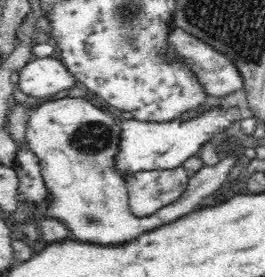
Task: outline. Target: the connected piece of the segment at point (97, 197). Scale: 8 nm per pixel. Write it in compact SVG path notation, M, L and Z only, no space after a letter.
M72 94L57 101L44 102L38 107L29 109L25 139L29 151L33 151L39 159L40 176L44 180L46 190L50 192L49 200L46 201L46 215L64 222L75 239L86 243L105 243L105 245L122 243L122 241L136 239L144 231L150 231L150 229L160 227L164 223L176 221L178 217L188 215L190 211L197 209L199 202L204 197L216 193L234 163L245 162L244 156L238 151L235 153L237 154L236 158L241 156L239 160L230 154L230 157L214 166L202 166L196 173L191 173L186 191L174 203L159 209L154 215L139 218L130 211L129 191L125 176L116 168L120 138L121 124L116 123L114 117L111 116L111 111L106 112L100 108L100 104L96 105L86 98L81 99L78 94Z

